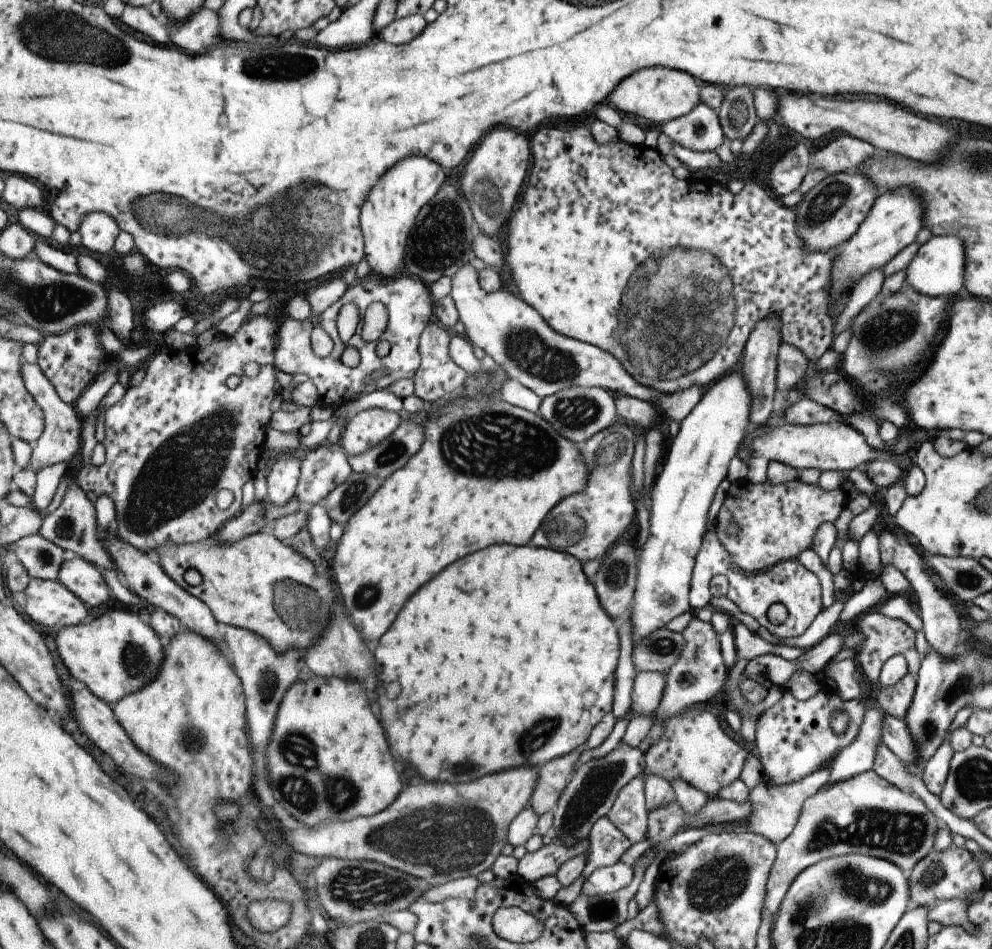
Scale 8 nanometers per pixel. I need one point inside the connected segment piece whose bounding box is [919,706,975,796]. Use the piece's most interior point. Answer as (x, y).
(934, 776)

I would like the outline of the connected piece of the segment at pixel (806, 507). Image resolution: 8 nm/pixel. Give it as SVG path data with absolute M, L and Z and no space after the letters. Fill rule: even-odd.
M739 478L735 484L731 484L731 488L727 488L727 496L717 510L713 526L717 538L729 554L731 566L745 574L759 574L779 562L795 560L811 546L815 530L821 524L833 524L845 506L847 498L841 488L825 492L817 484L809 486L799 480L771 486L769 482L751 484L747 478ZM731 520L739 526L737 536L725 534L725 528Z

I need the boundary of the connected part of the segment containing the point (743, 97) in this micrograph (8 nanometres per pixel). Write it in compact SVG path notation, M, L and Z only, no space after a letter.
M747 86L725 88L725 98L717 116L727 142L745 140L759 120L753 106L753 90Z

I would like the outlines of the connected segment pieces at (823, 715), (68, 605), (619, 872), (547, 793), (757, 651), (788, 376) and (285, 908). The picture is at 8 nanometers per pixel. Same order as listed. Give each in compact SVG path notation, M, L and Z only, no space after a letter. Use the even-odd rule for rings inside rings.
M823 690L811 696L795 696L791 692L783 692L779 702L775 702L769 710L765 710L755 724L755 750L759 762L763 766L763 774L777 786L795 784L815 770L827 766L845 746L849 746L863 722L865 706L859 700L845 702L837 694L827 696ZM833 712L847 714L847 728L843 734L833 734L829 728L829 720Z
M31 580L25 590L27 604L25 614L43 626L71 628L79 626L89 616L89 606L63 582L53 580Z
M621 860L613 866L595 870L581 888L581 894L585 896L601 896L601 894L615 894L619 890L625 890L633 880L633 868L625 866Z
M577 748L571 754L559 756L557 760L551 760L541 766L541 782L529 804L531 808L537 810L539 816L547 814L549 810L551 812L555 810L565 784L569 782L571 774L575 772L575 764L577 764L577 758L581 752L583 752L583 748Z
M733 622L731 624L731 632L733 632L733 642L735 642L735 652L737 658L741 660L753 660L757 656L765 656L765 654L775 654L787 662L795 662L801 654L805 654L807 650L799 650L799 648L789 648L789 646L773 646L765 640L761 640L755 632L749 632L741 622Z
M781 342L775 374L777 390L793 390L797 384L801 384L803 378L807 376L809 366L811 366L809 358L799 348Z
M277 900L253 902L249 908L249 916L253 926L257 926L259 930L277 932L293 918L293 904Z

